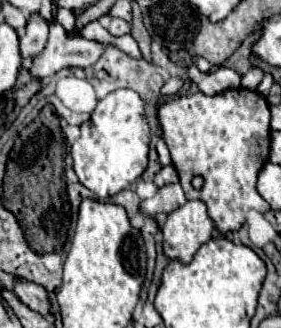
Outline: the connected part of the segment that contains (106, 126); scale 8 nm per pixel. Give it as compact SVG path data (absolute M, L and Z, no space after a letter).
M133 89L111 91L91 113L89 123L81 125L81 137L71 145L73 169L79 181L91 189L99 201L127 189L147 169L149 125L139 93Z

